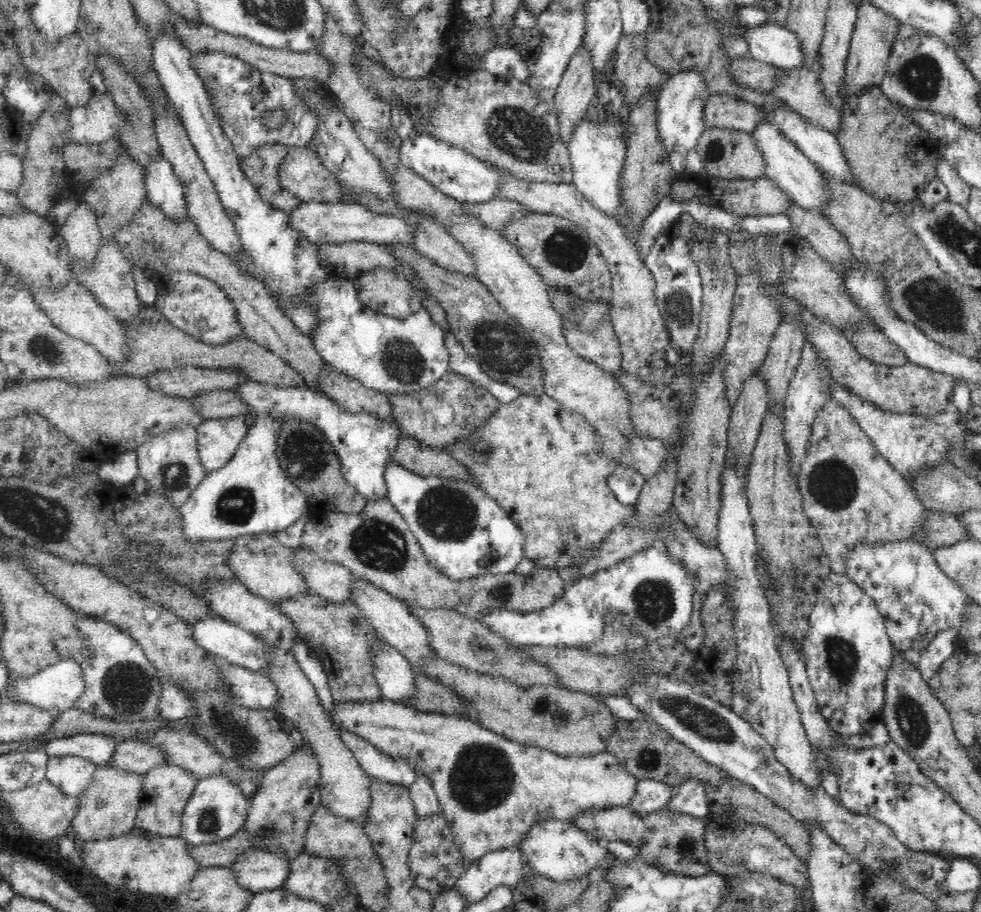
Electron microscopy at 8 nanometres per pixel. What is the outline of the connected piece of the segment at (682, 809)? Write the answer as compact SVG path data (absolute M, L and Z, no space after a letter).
M688 780L686 784L675 790L667 809L673 813L682 813L703 819L709 812L705 782Z

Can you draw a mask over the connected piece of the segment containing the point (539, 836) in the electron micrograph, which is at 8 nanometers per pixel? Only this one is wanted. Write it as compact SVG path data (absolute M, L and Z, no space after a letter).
M551 819L536 824L520 845L523 858L532 872L546 876L554 882L570 882L574 878L586 876L598 868L608 855L604 843L596 841L574 823L564 823Z

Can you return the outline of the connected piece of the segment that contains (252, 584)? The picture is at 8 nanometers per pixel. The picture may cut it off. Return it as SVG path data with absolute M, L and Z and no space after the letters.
M262 532L240 536L234 539L235 552L230 554L229 566L252 594L257 594L271 603L280 603L286 598L294 596L306 596L309 594L308 585L302 577L302 573L295 566L294 548L282 546L273 537L273 533Z

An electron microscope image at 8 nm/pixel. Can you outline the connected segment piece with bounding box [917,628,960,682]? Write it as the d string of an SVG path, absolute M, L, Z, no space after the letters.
M948 628L938 634L926 650L920 651L917 669L926 682L929 682L930 678L934 678L934 674L938 674L941 664L954 654L959 643L957 628Z

